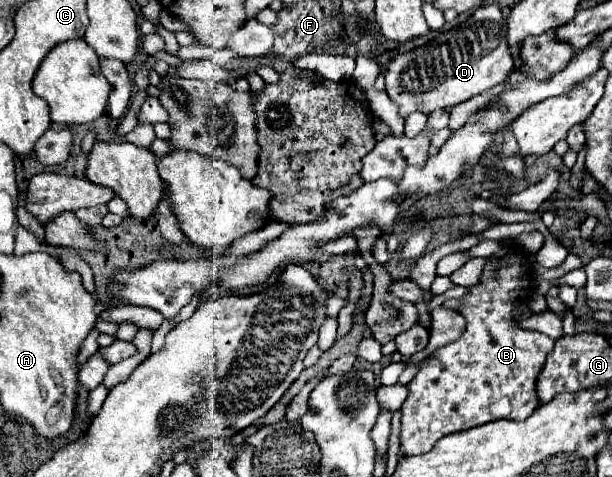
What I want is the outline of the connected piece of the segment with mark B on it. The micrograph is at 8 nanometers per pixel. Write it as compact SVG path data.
M510 244L508 252L502 256L508 258L508 264L502 264L498 270L494 270L492 264L484 268L480 284L472 286L470 292L462 298L460 314L466 318L466 332L452 344L438 348L426 364L418 370L414 380L410 382L410 392L406 402L402 404L402 428L400 428L400 450L402 454L426 454L434 448L436 440L440 436L468 430L492 420L512 420L522 422L526 420L538 406L536 406L536 374L540 372L540 366L544 366L544 358L552 352L554 340L542 332L534 330L520 330L514 326L512 310L518 302L522 302L522 296L530 296L534 290L534 282L520 280L522 274L532 274L532 268L526 264L528 254L516 246Z

